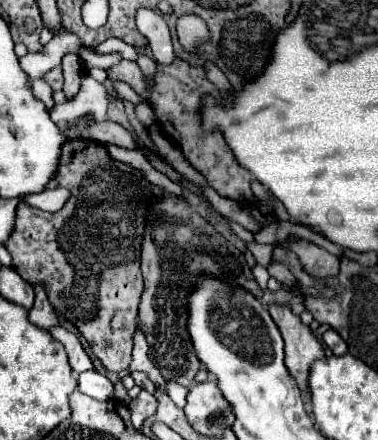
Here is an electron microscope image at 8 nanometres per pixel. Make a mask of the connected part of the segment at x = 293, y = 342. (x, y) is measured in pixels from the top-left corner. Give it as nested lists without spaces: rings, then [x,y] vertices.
[[[270,304],[270,316],[278,324],[284,338],[286,352],[286,368],[296,378],[298,388],[308,388],[308,372],[310,364],[318,358],[324,358],[322,344],[312,336],[310,328],[290,310],[288,304]]]

